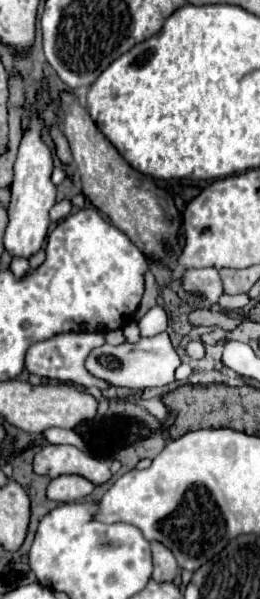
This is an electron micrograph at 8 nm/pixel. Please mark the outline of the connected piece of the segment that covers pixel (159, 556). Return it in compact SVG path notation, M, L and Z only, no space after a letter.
M151 542L151 552L153 552L153 566L155 566L153 578L157 582L171 582L179 574L175 556L161 542Z

